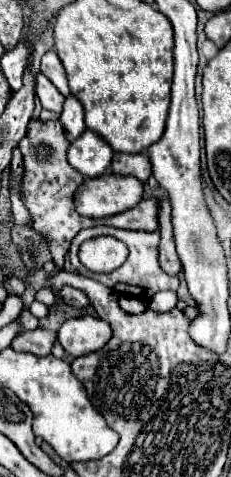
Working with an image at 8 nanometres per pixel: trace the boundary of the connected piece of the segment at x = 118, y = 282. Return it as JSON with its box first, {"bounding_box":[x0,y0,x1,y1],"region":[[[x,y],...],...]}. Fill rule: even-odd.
{"bounding_box":[69,226,179,302],"region":[[[95,226],[95,228],[81,230],[81,232],[73,238],[69,256],[71,256],[73,268],[75,268],[79,274],[83,274],[83,276],[87,276],[87,278],[93,278],[93,280],[109,286],[109,288],[115,290],[117,294],[131,294],[131,296],[137,296],[139,300],[149,302],[155,292],[161,292],[161,290],[177,290],[177,288],[179,288],[179,278],[177,278],[177,276],[169,276],[169,274],[165,274],[165,272],[161,270],[159,260],[157,260],[157,256],[159,256],[159,250],[157,250],[157,248],[159,248],[159,232],[119,230],[119,228],[111,228],[111,226]],[[95,236],[113,236],[113,238],[117,238],[117,240],[125,242],[125,246],[129,248],[129,256],[127,256],[125,264],[119,266],[119,268],[113,270],[113,272],[107,272],[107,274],[95,274],[95,272],[87,270],[87,268],[79,262],[79,256],[77,256],[77,254],[79,254],[79,246],[81,246],[85,240],[91,240],[91,238],[95,238]]]}

